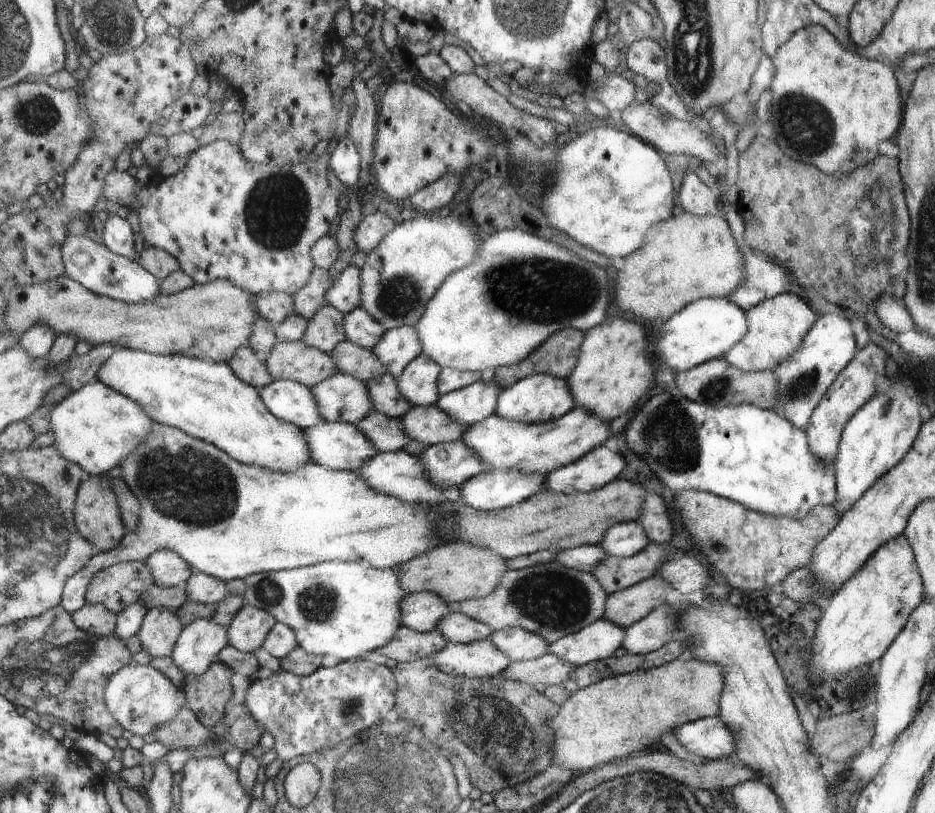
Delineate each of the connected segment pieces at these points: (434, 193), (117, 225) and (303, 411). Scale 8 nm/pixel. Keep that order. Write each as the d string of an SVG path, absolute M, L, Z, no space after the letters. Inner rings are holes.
M445 175L435 183L428 184L411 197L412 204L424 212L439 212L454 198L460 188L462 177Z
M110 210L110 216L103 228L105 245L115 254L138 260L138 250L136 250L136 238L134 238L134 228L132 224L122 218L114 211Z
M274 379L258 392L273 416L298 426L304 432L325 422L315 394L307 385L287 379Z

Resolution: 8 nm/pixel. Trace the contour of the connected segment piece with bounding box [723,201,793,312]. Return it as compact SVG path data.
M724 202L723 212L725 213L725 222L729 225L729 229L732 232L734 243L740 255L743 257L743 270L745 275L743 277L743 284L739 285L738 288L729 295L727 300L738 305L740 309L746 312L750 308L760 305L764 300L772 299L781 293L788 293L793 285L789 282L791 277L788 275L788 272L786 272L786 269L781 268L778 264L773 264L772 260L768 258L760 257L750 248L748 241L746 241L744 237L745 227L740 219L735 203Z

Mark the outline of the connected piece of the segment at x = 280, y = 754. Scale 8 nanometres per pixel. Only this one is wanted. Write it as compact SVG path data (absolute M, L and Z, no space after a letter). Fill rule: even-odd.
M349 659L334 668L320 667L307 676L276 670L266 680L251 682L244 698L244 706L248 708L254 722L264 728L264 733L268 732L274 737L276 758L288 763L288 760L296 756L309 756L324 750L327 751L325 754L330 754L328 748L336 746L346 738L357 736L358 732L363 732L366 728L380 724L380 718L384 718L392 710L396 692L392 672L386 666L376 666L374 663L370 664L370 668L362 668L358 662L360 659Z

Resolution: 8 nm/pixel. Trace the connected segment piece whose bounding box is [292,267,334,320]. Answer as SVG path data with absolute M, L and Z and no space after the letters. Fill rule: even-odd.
M316 267L307 286L292 296L295 313L308 320L312 319L327 304L326 295L332 284L334 281L328 269Z

